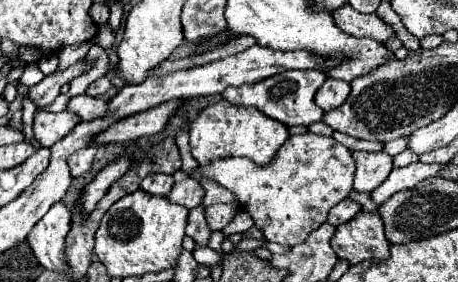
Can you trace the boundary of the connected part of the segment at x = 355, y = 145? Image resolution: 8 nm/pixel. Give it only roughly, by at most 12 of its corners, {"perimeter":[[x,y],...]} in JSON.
{"perimeter":[[345,133],[333,137],[351,151],[381,151],[379,141],[361,141]]}

